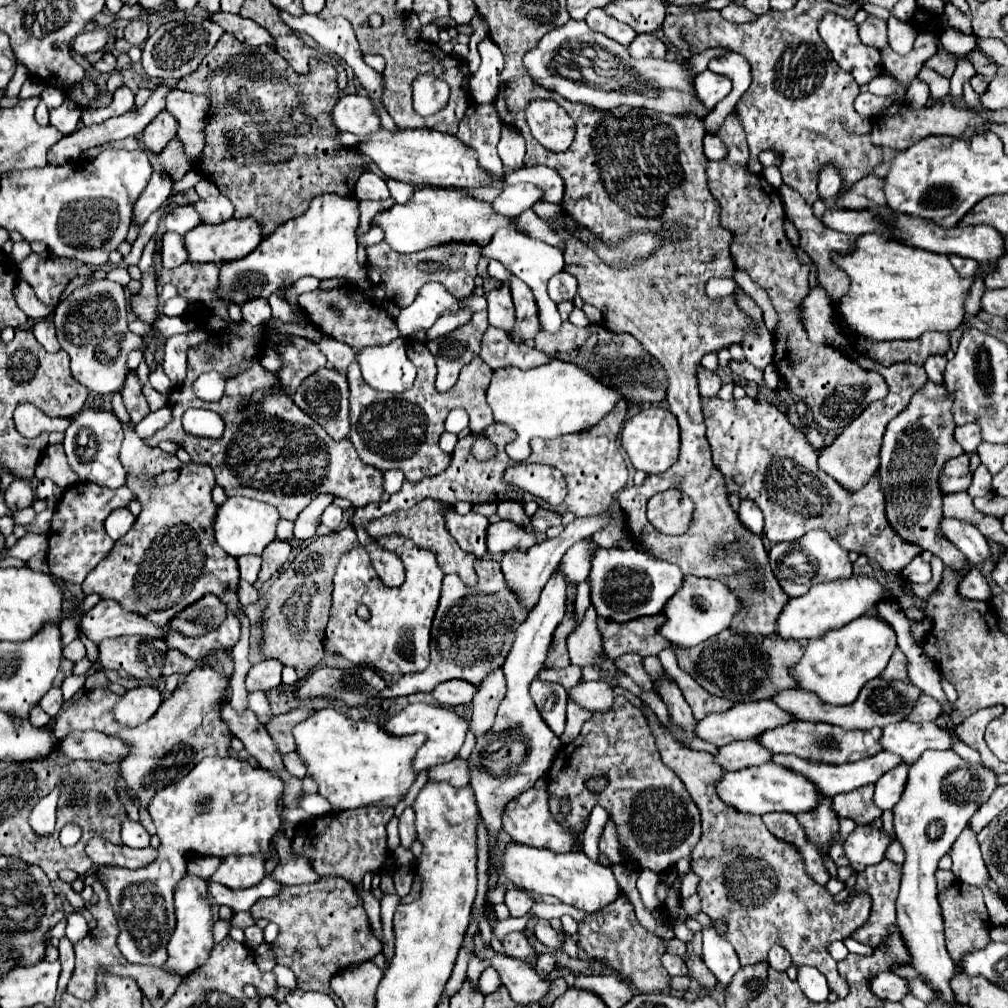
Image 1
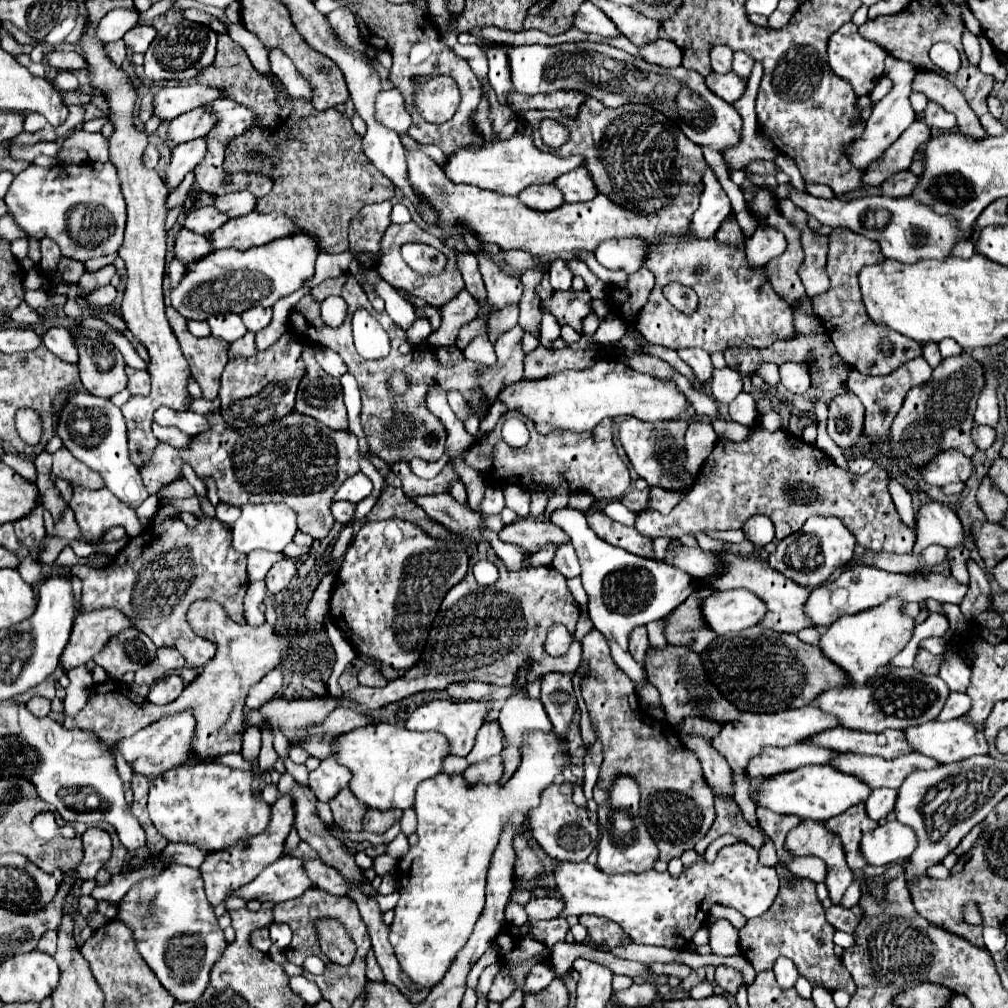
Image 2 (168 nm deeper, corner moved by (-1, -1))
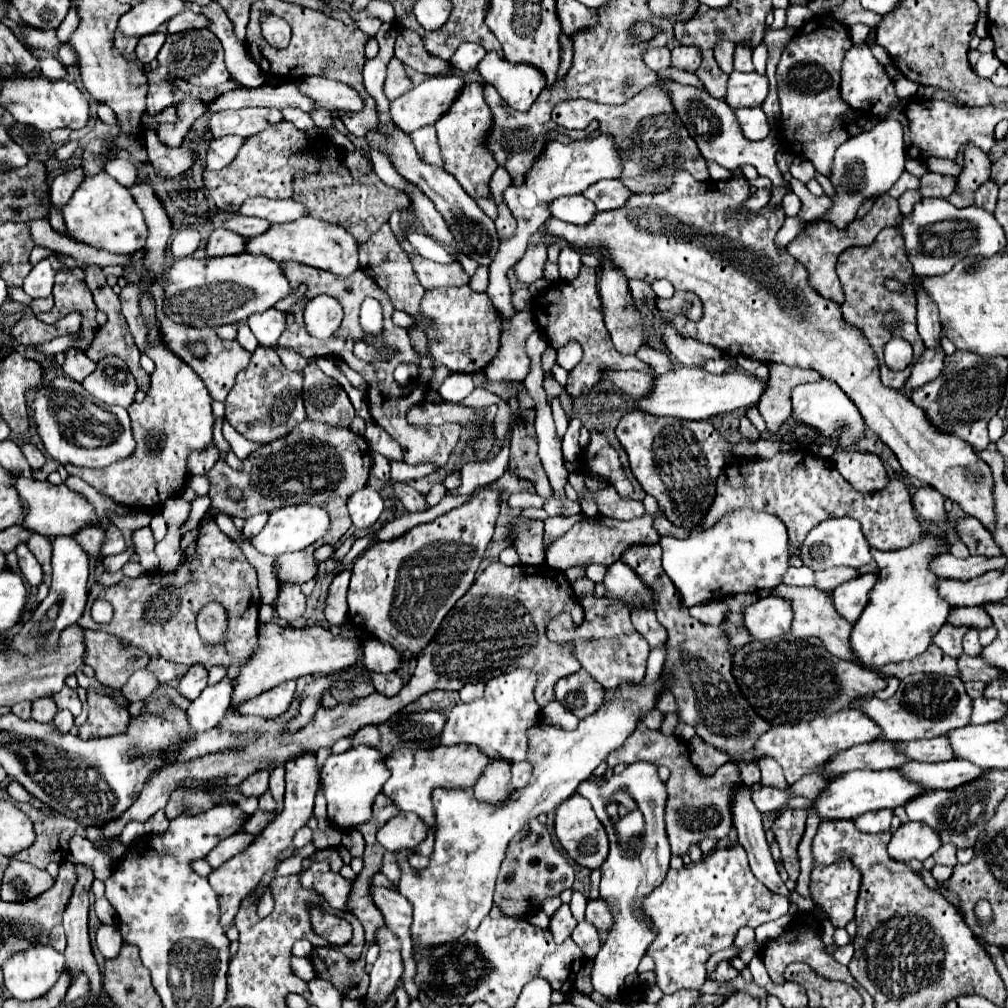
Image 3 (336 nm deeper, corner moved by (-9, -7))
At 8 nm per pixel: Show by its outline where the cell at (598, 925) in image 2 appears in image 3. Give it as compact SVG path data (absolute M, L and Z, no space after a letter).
M601 899L587 903L585 921L589 921L591 925L595 925L597 931L605 931L605 933L609 933L611 927L613 927L613 917L611 917L609 909L605 909L605 903Z

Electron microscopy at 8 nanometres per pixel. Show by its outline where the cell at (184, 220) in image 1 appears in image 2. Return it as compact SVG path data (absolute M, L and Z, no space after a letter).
M201 207L201 209L193 209L191 213L187 213L185 217L185 227L197 233L211 233L217 227L221 227L223 223L227 223L229 217L221 211L217 211L217 207Z

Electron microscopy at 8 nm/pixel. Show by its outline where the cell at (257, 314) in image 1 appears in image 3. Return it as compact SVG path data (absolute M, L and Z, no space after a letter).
M269 309L261 315L249 317L247 325L255 333L259 345L273 347L279 341L283 329L285 329L285 313L279 311L279 309Z

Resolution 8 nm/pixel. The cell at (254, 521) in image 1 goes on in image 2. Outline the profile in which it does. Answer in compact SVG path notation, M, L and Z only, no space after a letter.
M261 503L261 505L243 505L241 517L233 523L233 547L241 553L251 553L255 549L263 551L283 551L285 545L293 541L297 533L297 513L291 507L281 503Z

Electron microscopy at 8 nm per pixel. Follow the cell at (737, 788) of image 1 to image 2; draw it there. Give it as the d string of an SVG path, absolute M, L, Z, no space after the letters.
M811 765L765 779L757 791L757 803L775 813L787 813L787 815L791 813L791 815L799 815L801 819L827 821L835 815L841 815L849 807L867 801L869 795L871 789L867 787L865 781L849 773L835 771L835 767L829 765Z

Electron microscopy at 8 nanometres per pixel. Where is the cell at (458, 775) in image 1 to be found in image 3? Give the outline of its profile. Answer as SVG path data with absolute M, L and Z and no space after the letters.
M527 761L521 763L511 763L511 789L519 789L521 785L525 785L531 777L531 765Z

